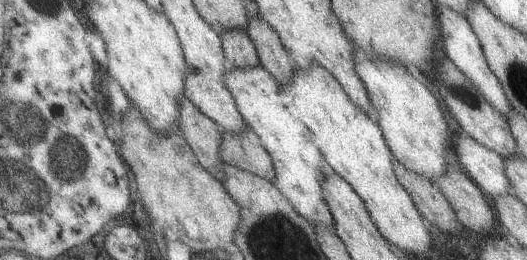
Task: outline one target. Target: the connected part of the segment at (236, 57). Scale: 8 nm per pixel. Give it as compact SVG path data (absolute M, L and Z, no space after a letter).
M225 29L219 32L226 66L230 69L260 65L253 41L245 31Z

